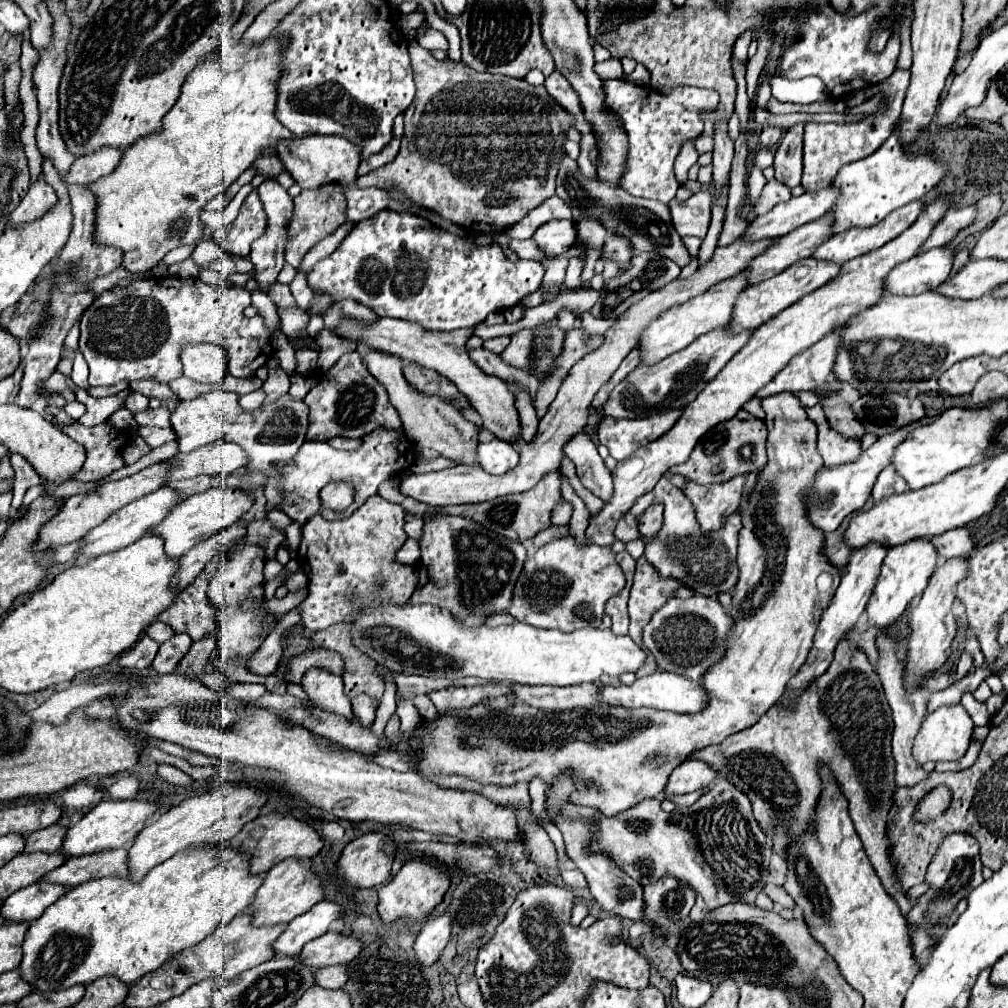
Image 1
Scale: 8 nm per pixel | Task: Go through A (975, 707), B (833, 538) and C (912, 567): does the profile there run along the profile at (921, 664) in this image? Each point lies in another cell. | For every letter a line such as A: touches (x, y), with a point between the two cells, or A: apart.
A: apart
B: apart
C: touches (928, 580)

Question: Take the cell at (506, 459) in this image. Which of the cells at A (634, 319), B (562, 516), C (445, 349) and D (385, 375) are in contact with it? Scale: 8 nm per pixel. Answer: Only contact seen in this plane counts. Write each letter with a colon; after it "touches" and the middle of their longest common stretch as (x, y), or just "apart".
A: touches (506, 471)
B: apart
C: touches (507, 440)
D: touches (476, 455)

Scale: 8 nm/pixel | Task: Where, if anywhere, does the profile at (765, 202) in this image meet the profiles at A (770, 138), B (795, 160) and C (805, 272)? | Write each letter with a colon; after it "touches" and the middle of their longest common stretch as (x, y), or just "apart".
A: apart
B: touches (782, 183)
C: apart

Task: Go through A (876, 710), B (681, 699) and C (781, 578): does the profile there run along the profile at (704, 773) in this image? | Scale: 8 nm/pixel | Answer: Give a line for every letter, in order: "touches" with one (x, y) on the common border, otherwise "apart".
A: touches (705, 763)
B: apart
C: touches (670, 773)

